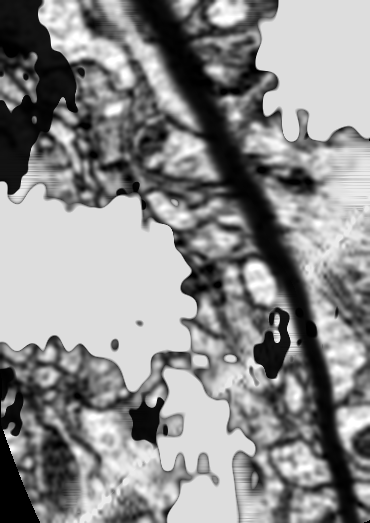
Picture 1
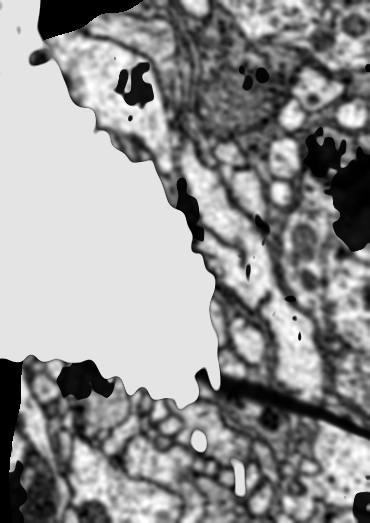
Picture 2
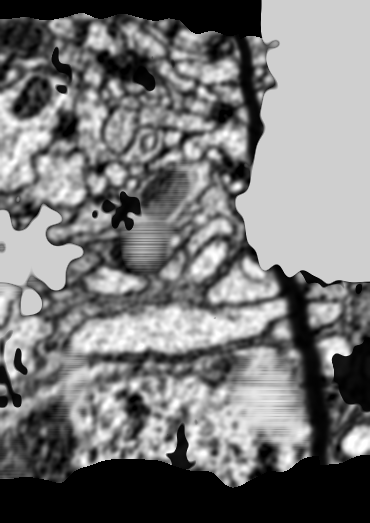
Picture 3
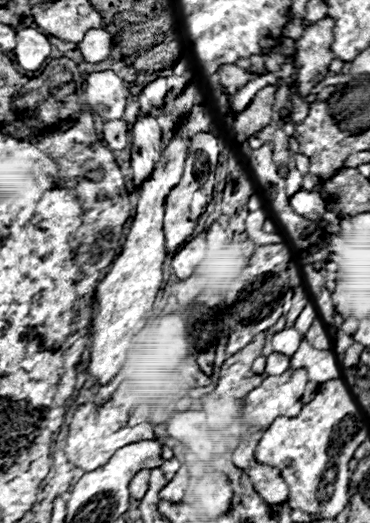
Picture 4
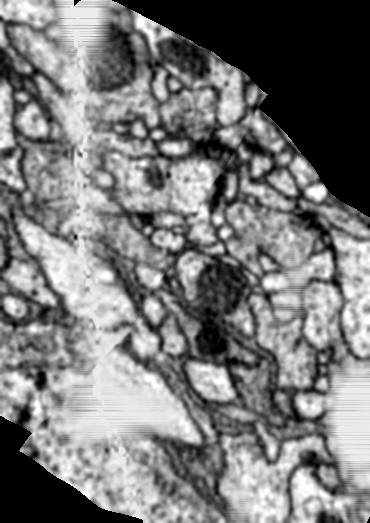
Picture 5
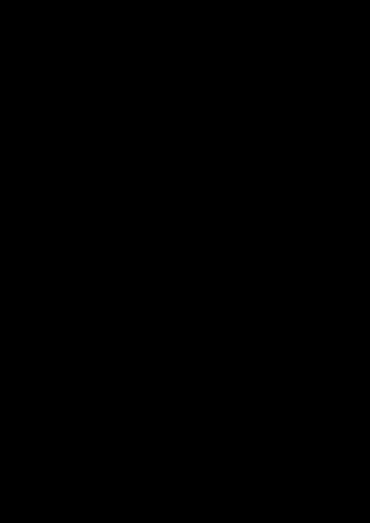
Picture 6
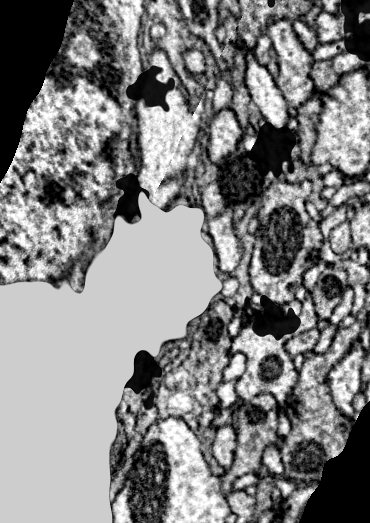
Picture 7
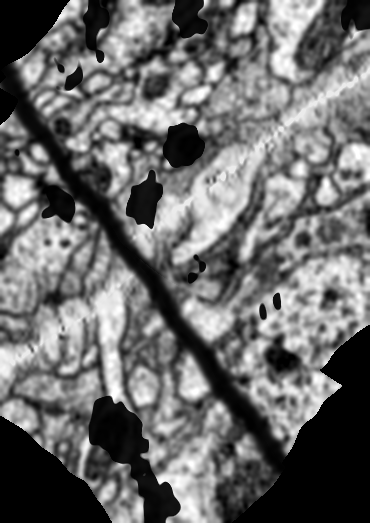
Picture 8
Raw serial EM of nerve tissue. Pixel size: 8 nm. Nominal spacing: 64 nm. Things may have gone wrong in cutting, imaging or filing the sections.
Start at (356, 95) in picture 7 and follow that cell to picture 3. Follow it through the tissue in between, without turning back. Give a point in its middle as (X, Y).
(59, 185)

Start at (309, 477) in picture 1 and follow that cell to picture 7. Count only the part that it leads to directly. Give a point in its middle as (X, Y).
(330, 26)

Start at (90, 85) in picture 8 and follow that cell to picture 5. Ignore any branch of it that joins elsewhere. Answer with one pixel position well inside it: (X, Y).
(169, 147)

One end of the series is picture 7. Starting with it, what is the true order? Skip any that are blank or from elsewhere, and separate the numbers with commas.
7, 8, 3, 4, 5, 2, 1

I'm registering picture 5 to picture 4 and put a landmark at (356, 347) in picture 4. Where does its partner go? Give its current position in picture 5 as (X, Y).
(322, 205)

